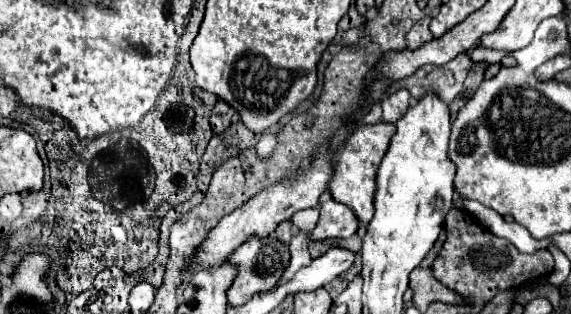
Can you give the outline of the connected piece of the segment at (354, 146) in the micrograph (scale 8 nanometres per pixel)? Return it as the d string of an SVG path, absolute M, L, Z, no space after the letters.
M374 123L374 125L360 125L344 145L344 151L340 153L340 159L334 167L332 181L328 185L328 191L334 201L348 205L358 221L362 225L368 225L372 219L372 197L376 193L376 173L380 167L382 157L386 155L386 149L390 145L392 135L396 133L396 127L392 123Z

